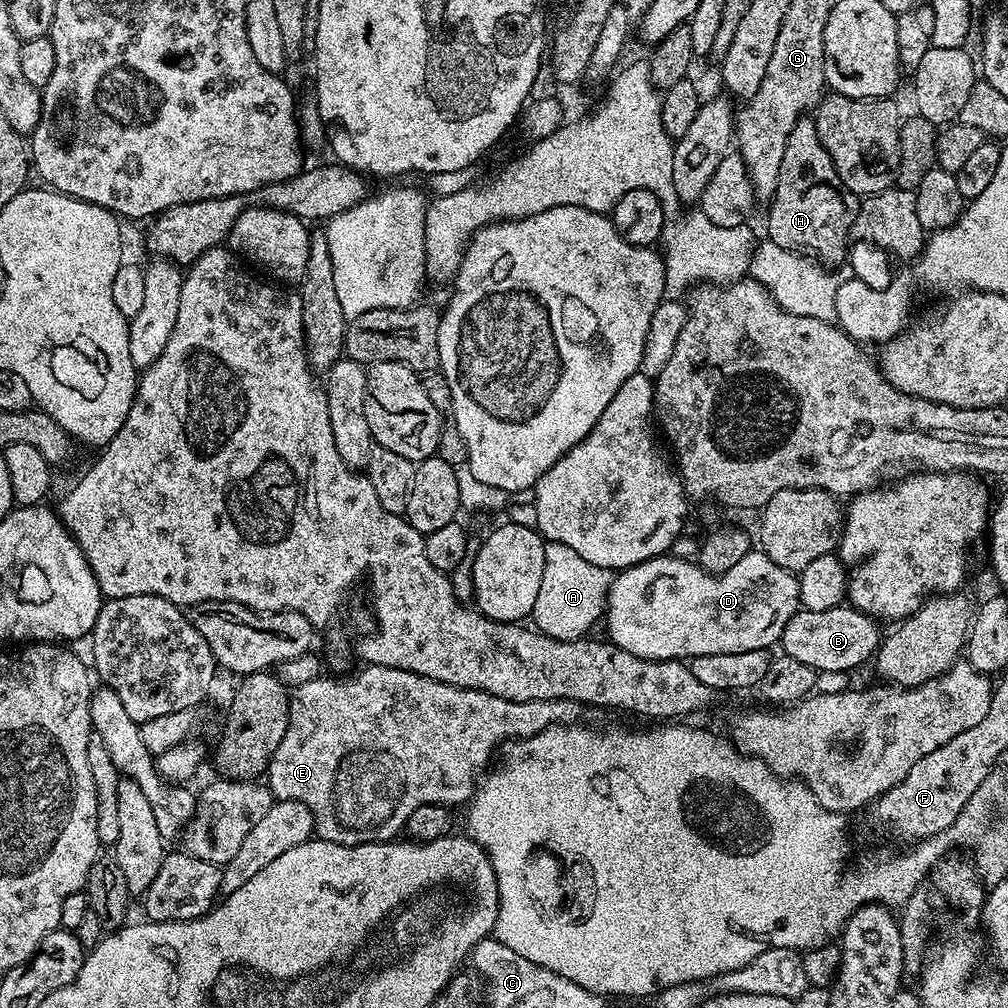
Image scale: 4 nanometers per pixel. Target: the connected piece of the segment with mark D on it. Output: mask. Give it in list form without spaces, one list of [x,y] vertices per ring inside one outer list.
[[[751,550],[740,562],[720,575],[712,575],[693,561],[690,563],[672,555],[656,556],[621,569],[613,577],[604,623],[608,630],[607,639],[617,648],[643,660],[681,662],[702,654],[742,654],[746,650],[771,649],[786,630],[786,622],[801,611],[799,579],[782,566],[770,562],[762,550]]]

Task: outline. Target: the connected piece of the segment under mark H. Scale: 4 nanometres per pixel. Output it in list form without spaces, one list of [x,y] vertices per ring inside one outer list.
[[[811,115],[801,116],[794,130],[790,130],[790,138],[786,138],[778,186],[767,208],[767,239],[778,242],[782,250],[795,252],[821,266],[845,263],[860,200],[838,178],[838,170],[834,170],[834,162],[818,138],[816,121]]]

